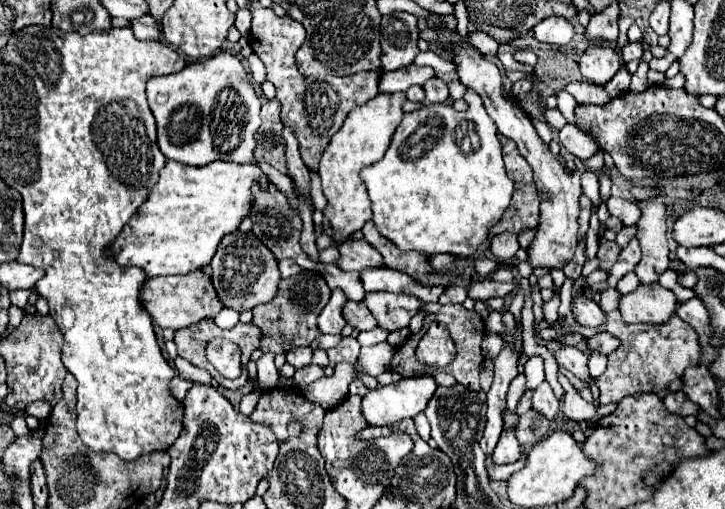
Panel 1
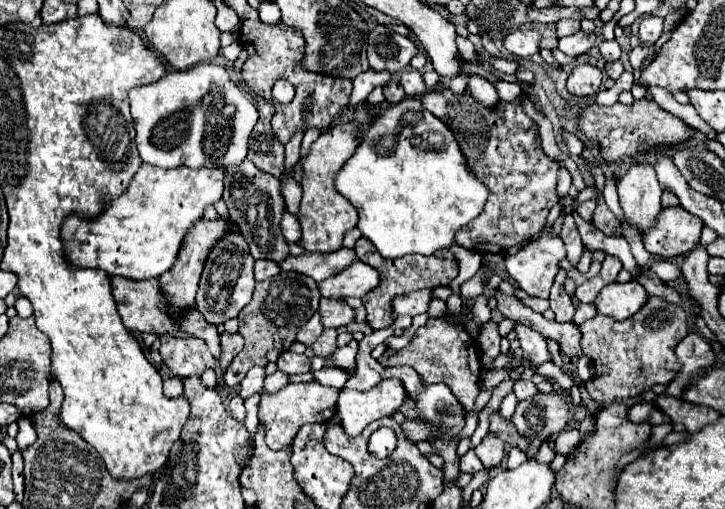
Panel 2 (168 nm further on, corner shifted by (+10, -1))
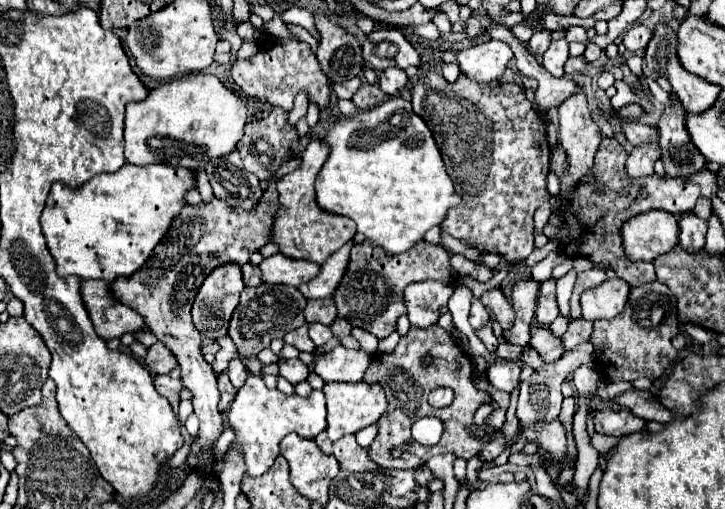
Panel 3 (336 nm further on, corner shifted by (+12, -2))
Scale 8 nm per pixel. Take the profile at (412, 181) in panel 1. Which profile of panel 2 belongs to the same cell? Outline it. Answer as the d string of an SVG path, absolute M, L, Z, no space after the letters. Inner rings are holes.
M412 97L398 105L390 105L374 117L354 155L338 175L334 175L334 187L356 207L362 235L388 259L402 255L432 255L438 249L450 247L454 243L454 233L478 217L488 199L488 189L468 171L452 131L438 117L428 113L420 105L420 99Z

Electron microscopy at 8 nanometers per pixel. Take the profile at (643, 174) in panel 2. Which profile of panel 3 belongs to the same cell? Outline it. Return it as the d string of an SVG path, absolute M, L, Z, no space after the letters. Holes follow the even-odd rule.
M640 146L634 148L626 160L626 172L628 178L632 180L640 180L640 178L648 178L654 176L654 162L660 158L658 148L656 146Z

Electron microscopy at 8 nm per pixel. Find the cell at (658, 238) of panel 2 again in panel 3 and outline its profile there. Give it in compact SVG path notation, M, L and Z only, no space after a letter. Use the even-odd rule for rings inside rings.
M650 210L632 216L624 226L622 226L622 240L624 240L624 250L630 260L644 260L644 262L654 262L660 254L666 254L678 246L678 236L680 236L680 226L674 214L664 212L664 210Z

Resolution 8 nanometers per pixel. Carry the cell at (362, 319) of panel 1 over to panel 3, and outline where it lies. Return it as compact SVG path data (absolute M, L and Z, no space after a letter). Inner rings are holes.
M328 298L328 300L308 300L304 316L306 316L308 324L320 322L320 324L330 326L336 320L338 310L336 310L336 304L334 304L332 298Z

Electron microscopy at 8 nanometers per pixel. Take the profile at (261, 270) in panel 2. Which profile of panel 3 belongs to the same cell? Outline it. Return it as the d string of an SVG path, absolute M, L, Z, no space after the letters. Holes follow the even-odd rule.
M246 262L242 266L242 276L244 276L244 284L246 286L260 286L262 284L262 270L260 270L260 266L254 266L254 264Z

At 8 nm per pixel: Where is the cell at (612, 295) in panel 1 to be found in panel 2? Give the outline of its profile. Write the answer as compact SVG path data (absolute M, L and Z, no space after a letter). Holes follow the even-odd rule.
M580 305L580 307L576 309L576 313L574 313L572 323L574 323L574 325L580 325L580 323L584 323L586 319L592 319L594 315L596 315L594 305Z

